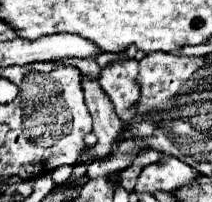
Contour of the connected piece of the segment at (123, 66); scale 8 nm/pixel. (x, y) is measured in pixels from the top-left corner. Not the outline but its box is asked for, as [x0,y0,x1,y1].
[98,56,140,124]

